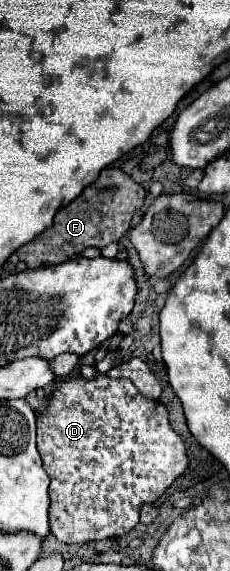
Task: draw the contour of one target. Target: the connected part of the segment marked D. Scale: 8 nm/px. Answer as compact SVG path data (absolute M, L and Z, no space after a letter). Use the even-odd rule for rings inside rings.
M107 375L91 381L69 379L55 389L47 411L37 419L37 449L51 479L49 525L61 543L123 537L139 523L139 507L159 499L187 469L185 445L171 429L167 409L159 401L143 397L129 379L109 379Z

